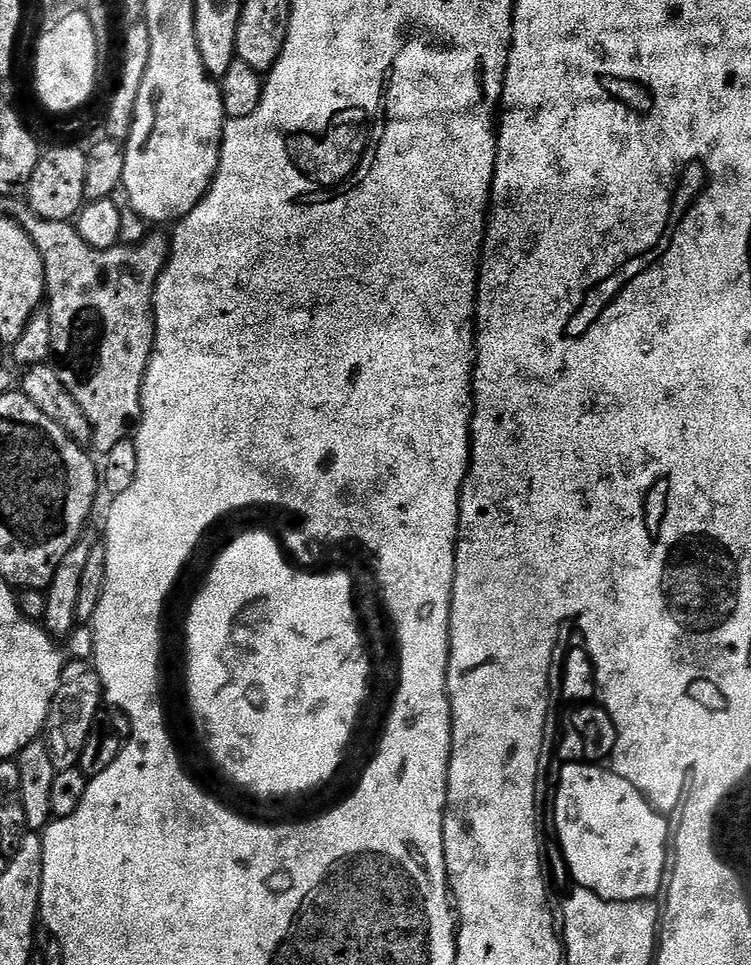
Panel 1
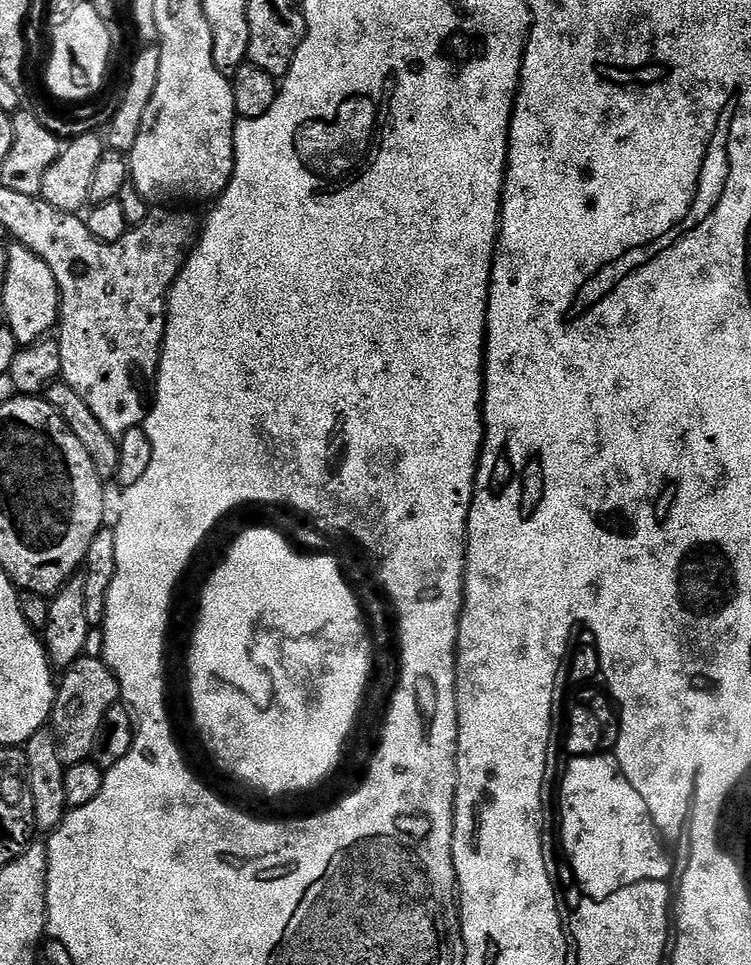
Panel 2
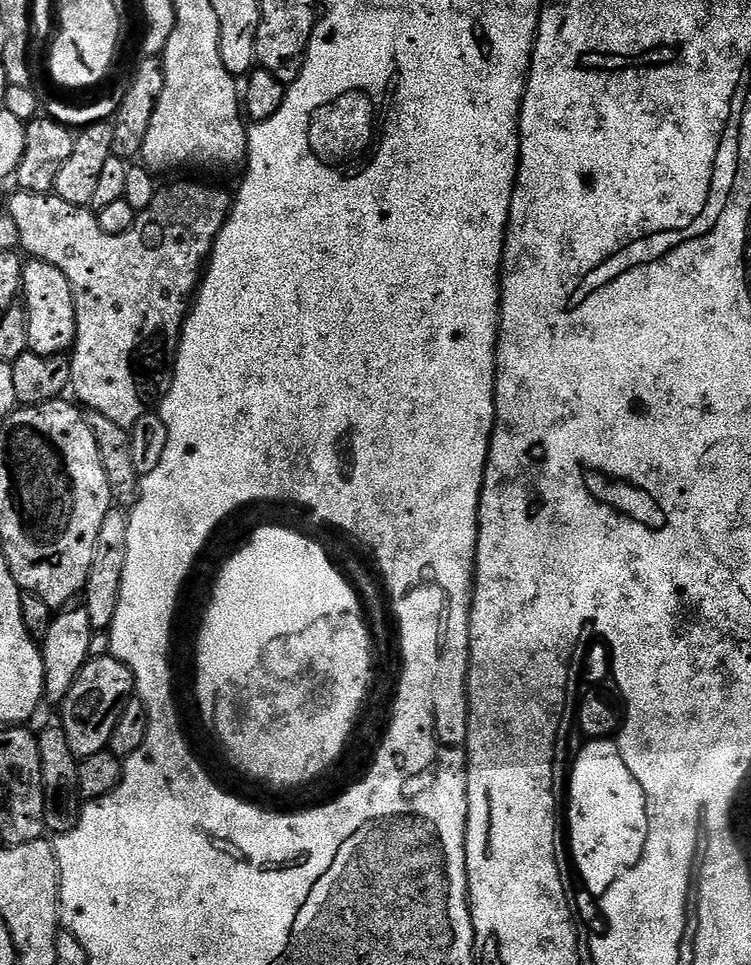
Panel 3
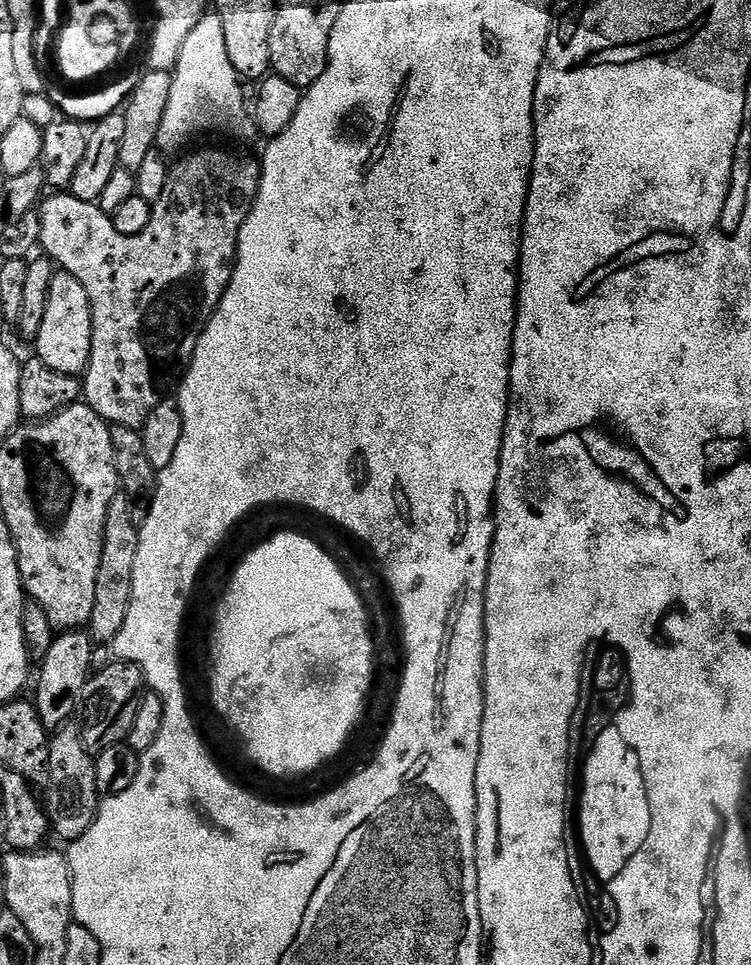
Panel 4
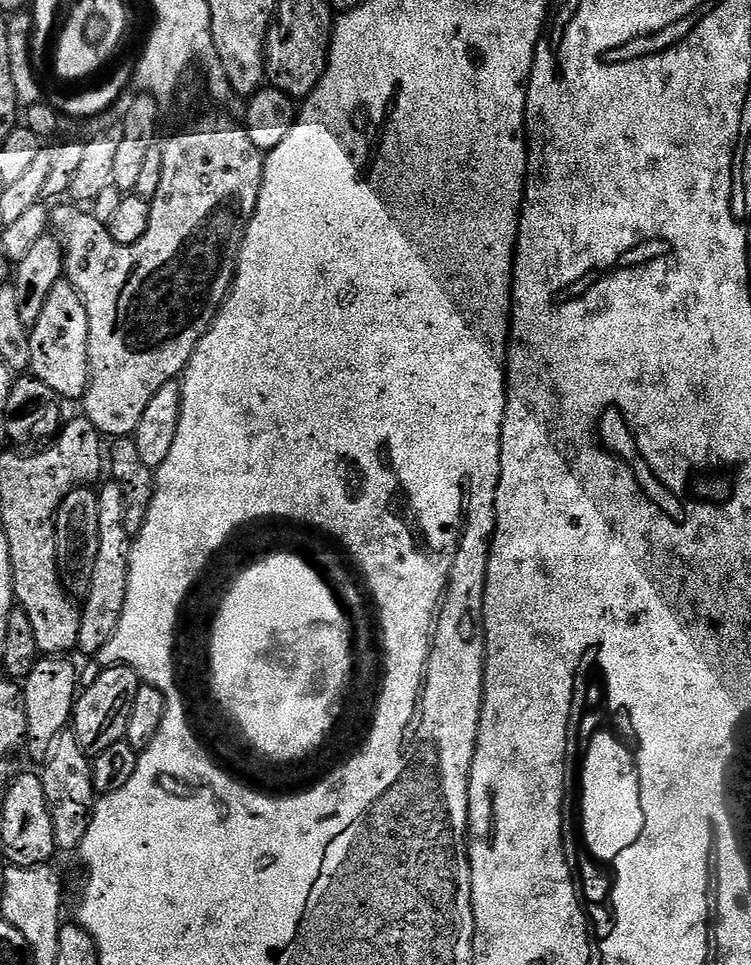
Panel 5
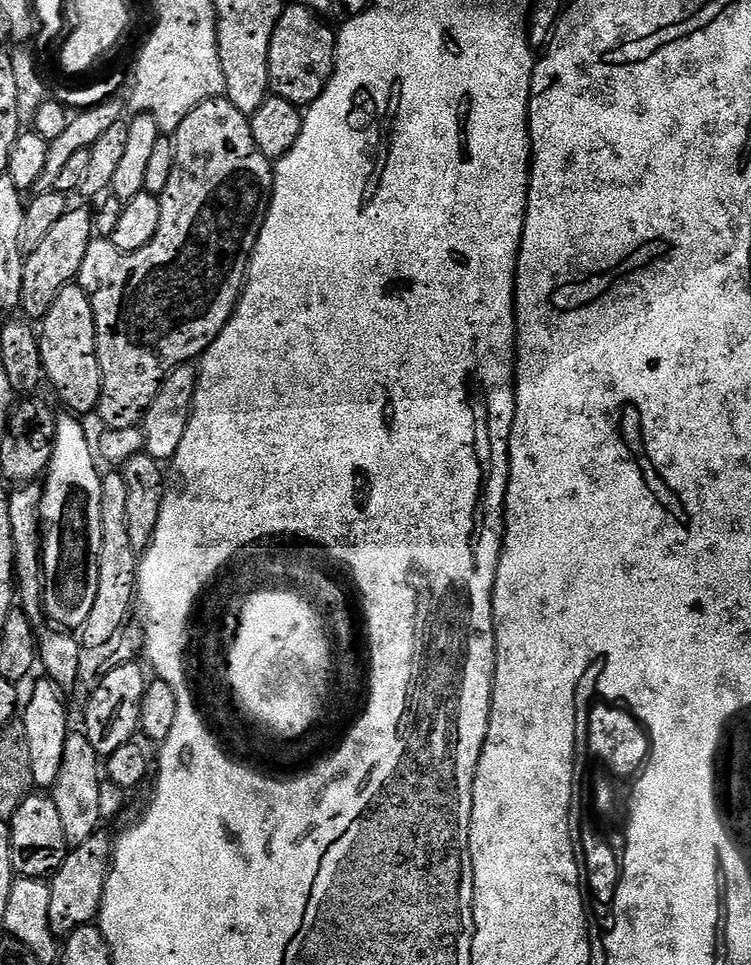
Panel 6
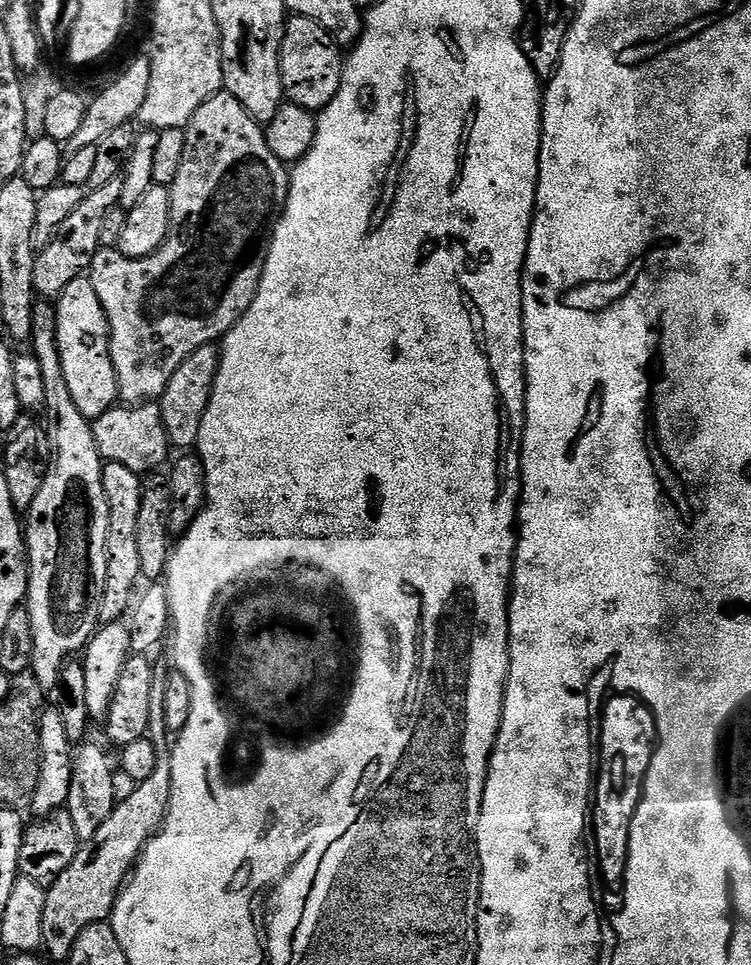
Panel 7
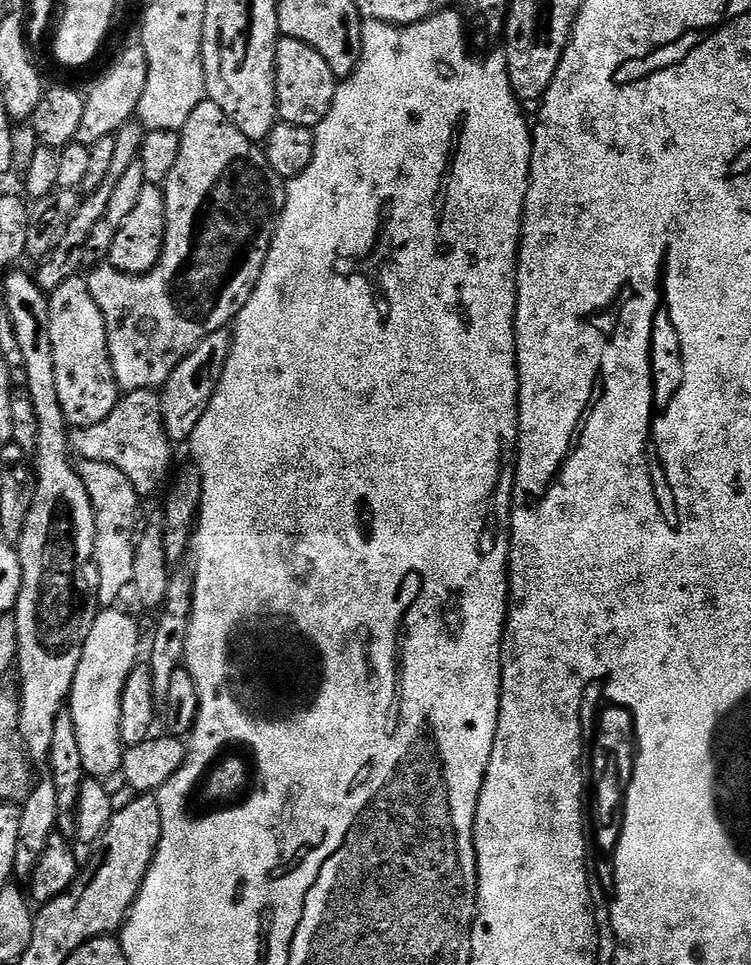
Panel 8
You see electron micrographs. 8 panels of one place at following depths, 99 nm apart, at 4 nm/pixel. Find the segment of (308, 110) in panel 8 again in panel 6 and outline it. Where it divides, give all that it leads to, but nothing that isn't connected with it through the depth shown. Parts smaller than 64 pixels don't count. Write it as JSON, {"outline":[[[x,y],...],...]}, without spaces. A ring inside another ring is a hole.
{"outline":[[[299,2],[285,7],[270,38],[268,87],[271,95],[286,98],[297,106],[313,104],[326,90],[336,65],[336,32],[323,24],[321,17]]]}

